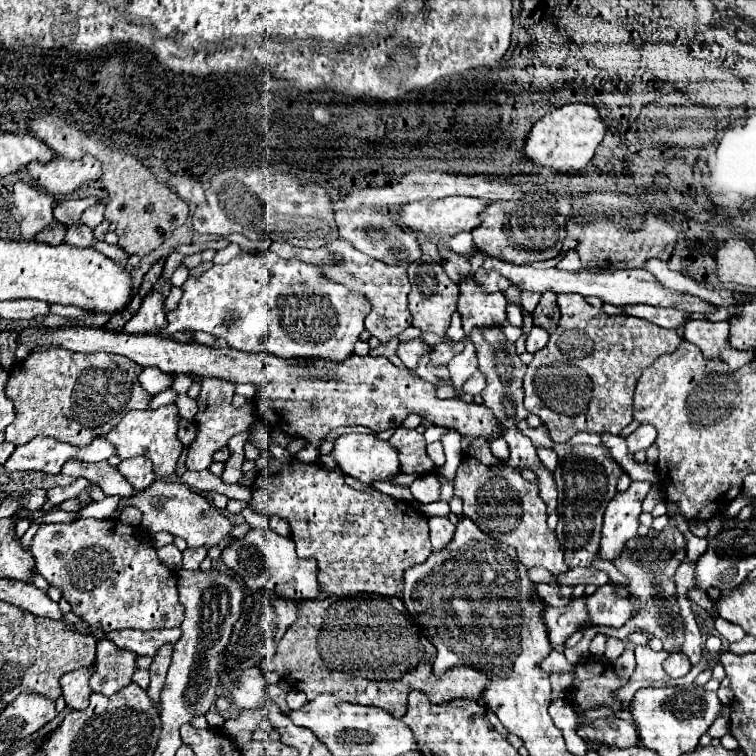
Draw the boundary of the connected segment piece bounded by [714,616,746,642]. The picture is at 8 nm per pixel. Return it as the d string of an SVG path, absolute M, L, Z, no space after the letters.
M716 616L716 620L714 620L714 628L716 628L716 630L720 632L720 636L722 636L724 640L728 640L728 642L740 642L740 640L746 636L740 626L736 626L736 624L720 618L720 616Z

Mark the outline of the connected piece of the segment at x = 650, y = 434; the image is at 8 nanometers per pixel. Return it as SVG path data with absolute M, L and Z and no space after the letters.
M640 424L638 430L626 438L628 452L636 454L640 450L646 450L650 444L654 444L654 438L656 438L656 430L650 424Z

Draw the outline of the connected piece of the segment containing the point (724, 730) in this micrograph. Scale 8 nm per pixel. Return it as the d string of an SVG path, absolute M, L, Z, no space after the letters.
M716 718L714 724L708 728L708 734L712 738L722 738L724 734L728 734L730 730L730 720L724 720L724 718Z

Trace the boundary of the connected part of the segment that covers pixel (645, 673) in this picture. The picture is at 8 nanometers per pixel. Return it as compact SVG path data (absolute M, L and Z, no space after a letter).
M636 646L634 650L636 656L636 672L634 672L634 680L662 680L668 678L664 668L662 668L662 660L664 656L668 656L668 652L654 652L648 646Z

